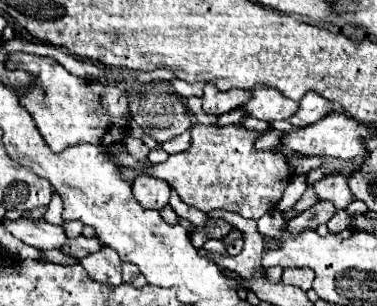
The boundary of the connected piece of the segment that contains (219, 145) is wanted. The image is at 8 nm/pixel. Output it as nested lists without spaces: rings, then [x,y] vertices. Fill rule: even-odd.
[[[200,125],[192,129],[192,147],[182,153],[170,155],[168,161],[152,165],[150,169],[120,169],[122,175],[132,181],[140,173],[150,173],[166,183],[180,195],[186,205],[200,211],[226,209],[240,213],[246,219],[260,219],[262,215],[276,209],[282,193],[292,177],[288,157],[280,151],[260,151],[254,147],[258,131],[248,131],[242,125]],[[270,197],[270,199],[268,199]]]

